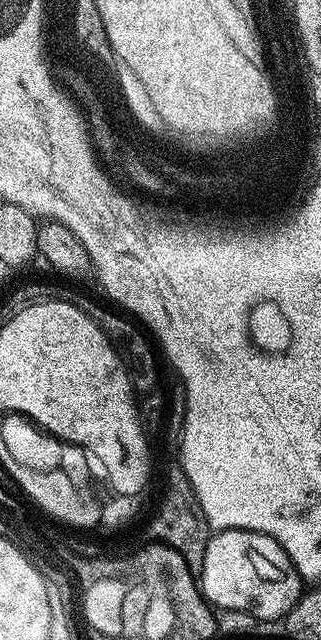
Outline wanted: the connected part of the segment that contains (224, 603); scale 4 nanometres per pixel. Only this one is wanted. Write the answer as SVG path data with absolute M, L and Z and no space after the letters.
M222 529L210 536L199 584L210 606L249 612L261 623L280 622L303 596L302 579L283 547L250 529Z

